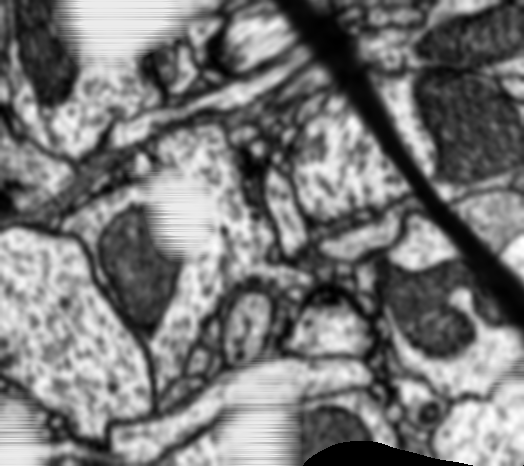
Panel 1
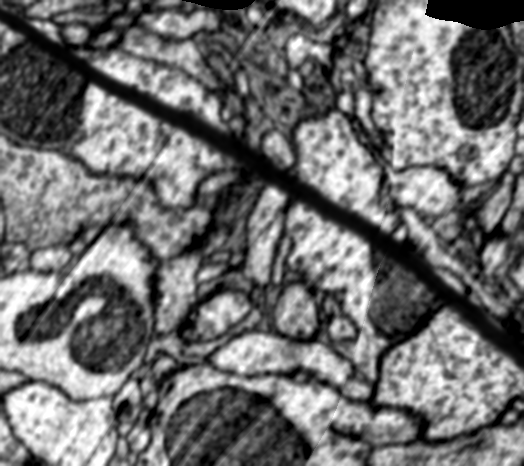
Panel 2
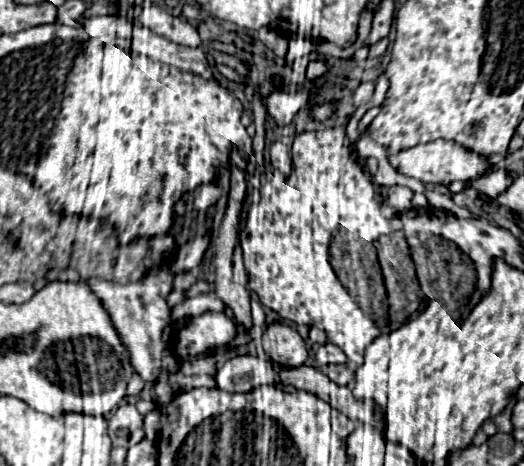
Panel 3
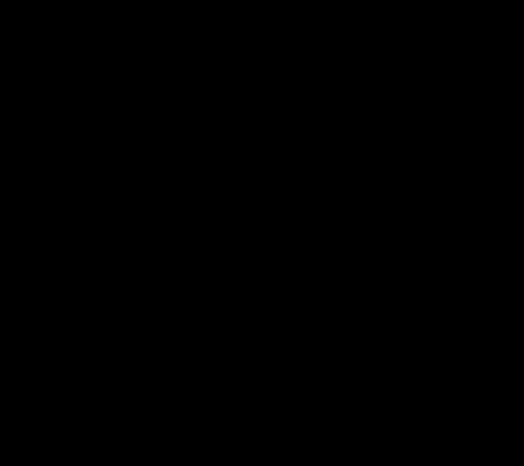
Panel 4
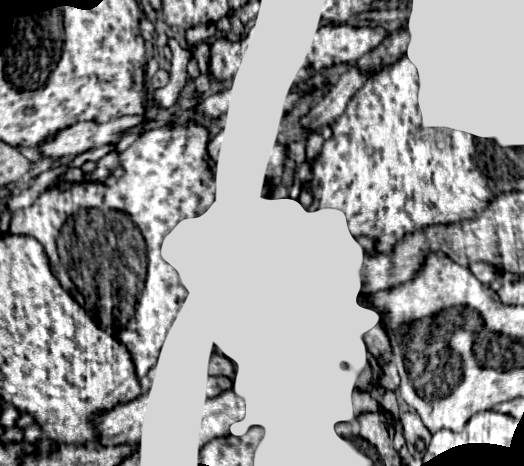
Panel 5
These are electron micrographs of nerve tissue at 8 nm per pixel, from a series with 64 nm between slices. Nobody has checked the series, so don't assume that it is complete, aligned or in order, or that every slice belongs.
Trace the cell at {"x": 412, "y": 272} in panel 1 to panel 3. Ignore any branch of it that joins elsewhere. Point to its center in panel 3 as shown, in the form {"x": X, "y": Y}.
{"x": 56, "y": 357}

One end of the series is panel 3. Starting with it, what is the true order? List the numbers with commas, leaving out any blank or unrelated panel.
3, 2, 5, 1

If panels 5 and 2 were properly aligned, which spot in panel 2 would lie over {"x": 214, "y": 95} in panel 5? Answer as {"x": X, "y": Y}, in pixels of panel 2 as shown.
{"x": 287, "y": 91}

